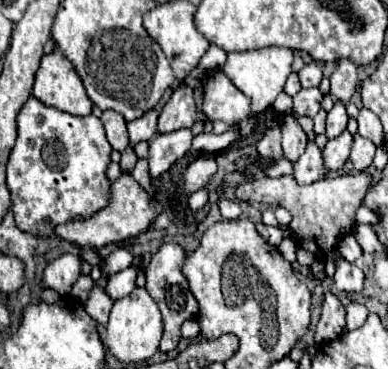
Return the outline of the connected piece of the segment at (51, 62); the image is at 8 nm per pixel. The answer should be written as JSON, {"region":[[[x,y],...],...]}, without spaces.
{"region":[[[51,51],[43,57],[35,75],[33,95],[45,105],[71,115],[89,115],[93,107],[73,63],[61,51]]]}

